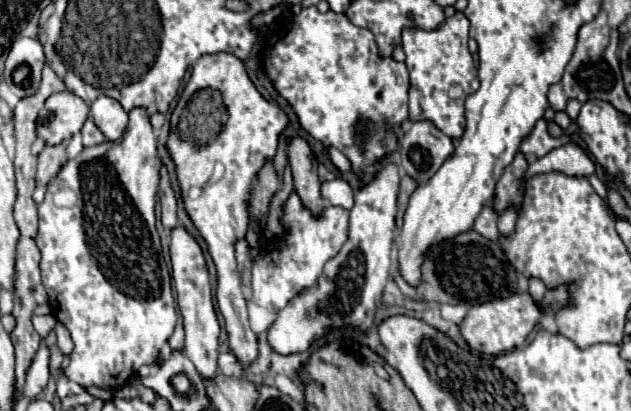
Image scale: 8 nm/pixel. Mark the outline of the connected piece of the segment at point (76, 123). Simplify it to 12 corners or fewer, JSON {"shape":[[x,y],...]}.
{"shape":[[69,91],[45,101],[35,133],[59,145],[81,131],[89,107]]}

